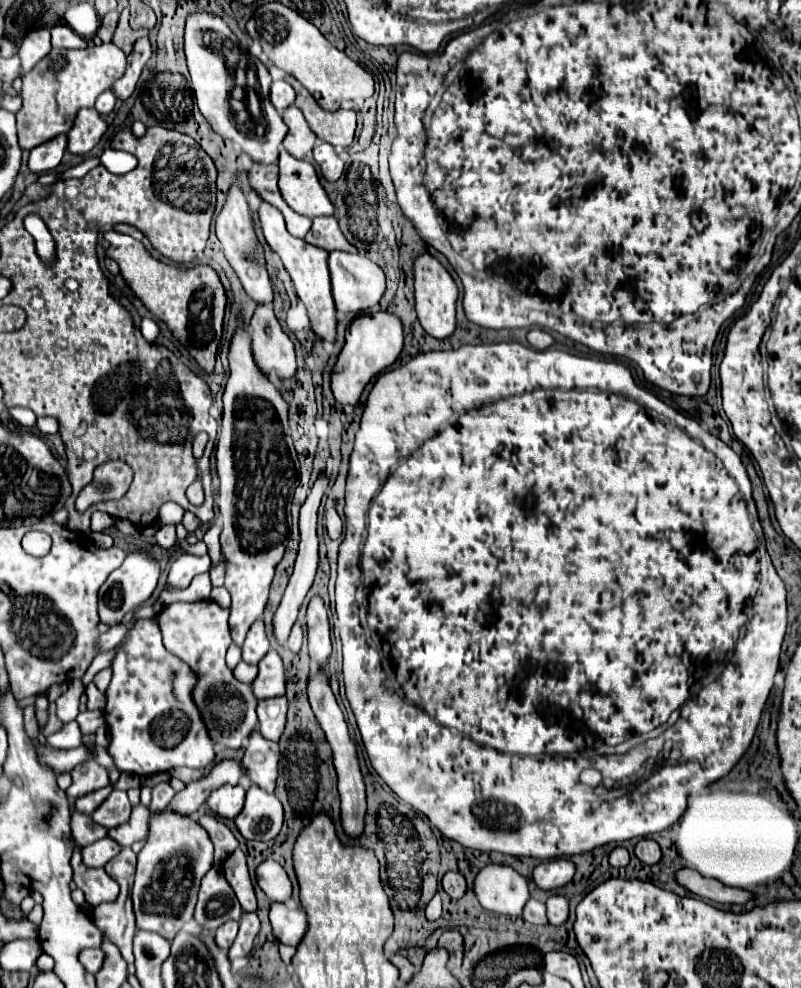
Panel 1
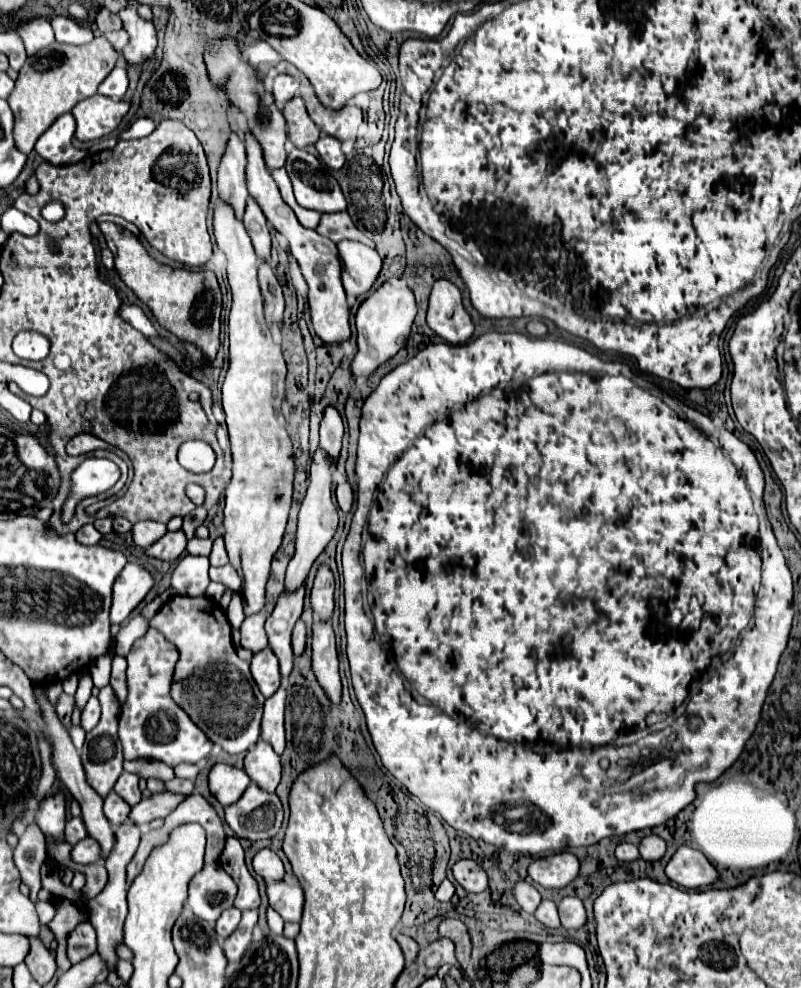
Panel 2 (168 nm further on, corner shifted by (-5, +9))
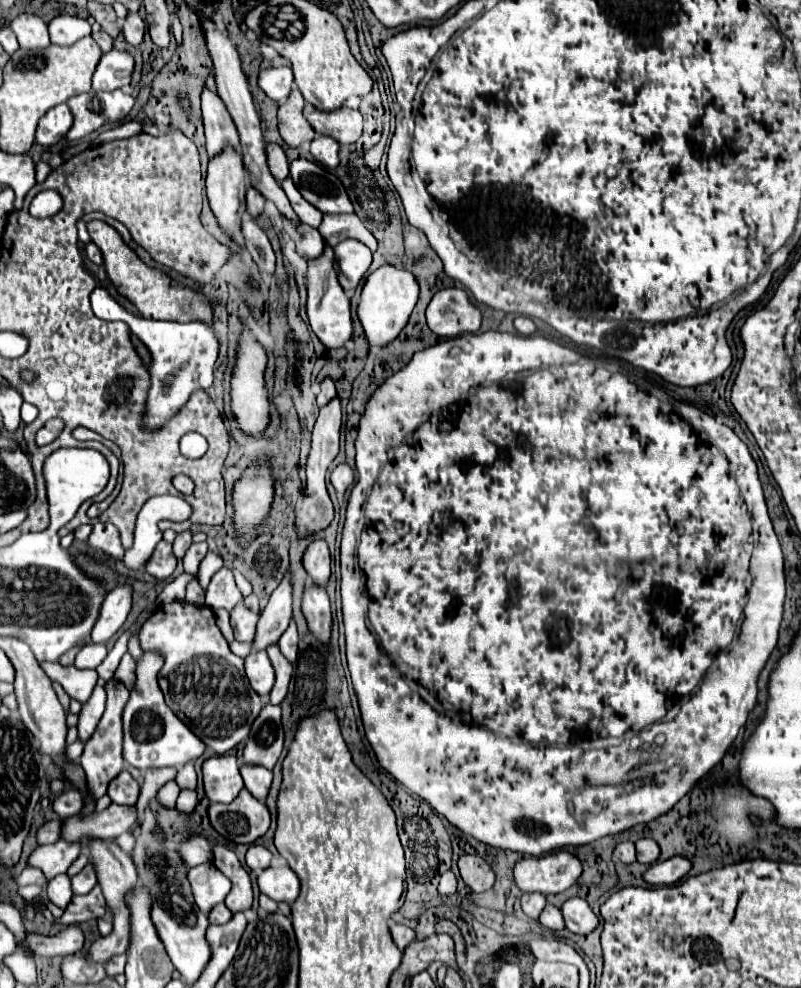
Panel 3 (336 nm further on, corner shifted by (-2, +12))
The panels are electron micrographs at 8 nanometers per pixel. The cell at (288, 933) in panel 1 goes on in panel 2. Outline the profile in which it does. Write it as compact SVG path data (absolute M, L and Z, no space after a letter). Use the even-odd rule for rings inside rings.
M276 881L266 883L266 895L270 901L270 907L282 915L284 921L300 921L302 919L302 907L304 907L304 893L298 883L288 881Z

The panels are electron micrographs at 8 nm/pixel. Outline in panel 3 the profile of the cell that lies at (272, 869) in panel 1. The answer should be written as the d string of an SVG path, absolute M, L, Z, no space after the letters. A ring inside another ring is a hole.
M253 844L247 850L247 866L257 874L261 874L265 868L271 866L271 858L273 858L273 854L261 844Z

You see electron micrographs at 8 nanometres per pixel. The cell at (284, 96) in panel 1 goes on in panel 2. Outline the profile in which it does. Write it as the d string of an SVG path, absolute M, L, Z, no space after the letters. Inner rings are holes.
M276 75L274 77L274 101L276 105L284 105L288 103L292 97L298 95L298 81L290 75Z

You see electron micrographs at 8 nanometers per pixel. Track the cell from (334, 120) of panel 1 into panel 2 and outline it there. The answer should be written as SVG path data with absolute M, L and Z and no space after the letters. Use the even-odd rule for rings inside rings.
M298 75L298 79L300 79L300 95L306 103L308 115L318 125L318 129L330 137L336 137L338 141L348 141L348 139L356 141L358 129L360 129L362 117L364 117L362 111L354 105L346 105L338 111L330 111L318 101L308 79L304 75Z

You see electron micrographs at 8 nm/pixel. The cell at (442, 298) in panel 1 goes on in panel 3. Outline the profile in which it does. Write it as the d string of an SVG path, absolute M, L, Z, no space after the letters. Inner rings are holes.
M443 288L427 306L427 324L437 336L455 338L465 332L477 332L481 326L481 312L473 306L465 290Z

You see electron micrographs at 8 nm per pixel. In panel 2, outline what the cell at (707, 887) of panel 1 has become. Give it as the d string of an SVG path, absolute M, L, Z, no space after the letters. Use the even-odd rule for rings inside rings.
M680 847L666 865L666 877L686 889L706 889L718 879L718 873L704 853L692 847Z

